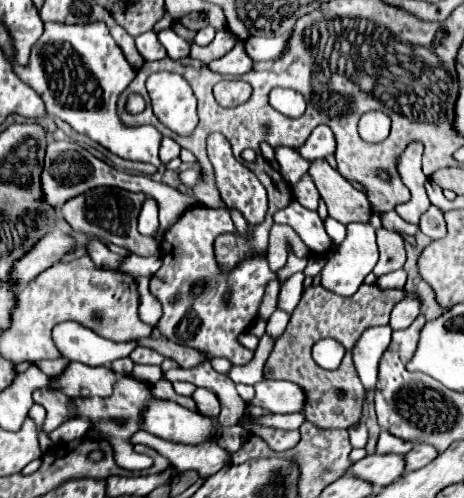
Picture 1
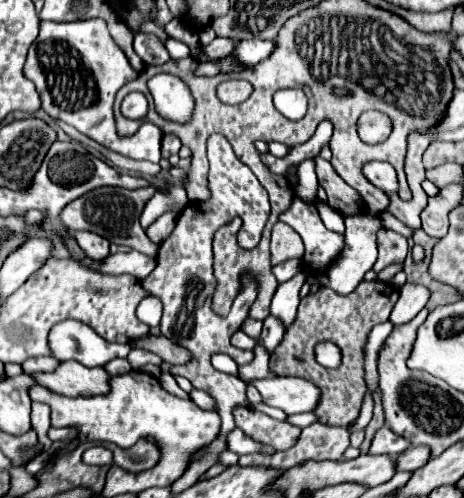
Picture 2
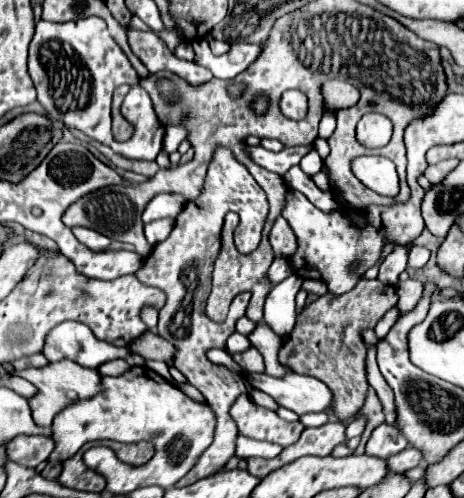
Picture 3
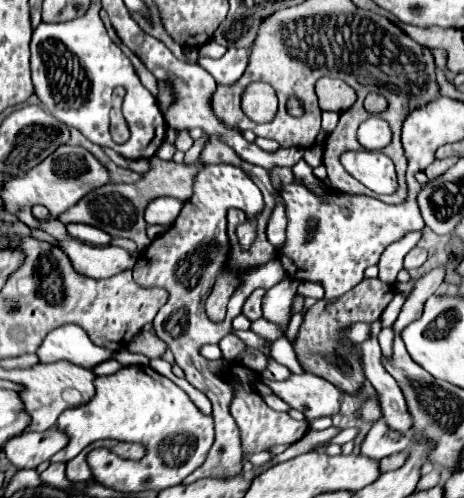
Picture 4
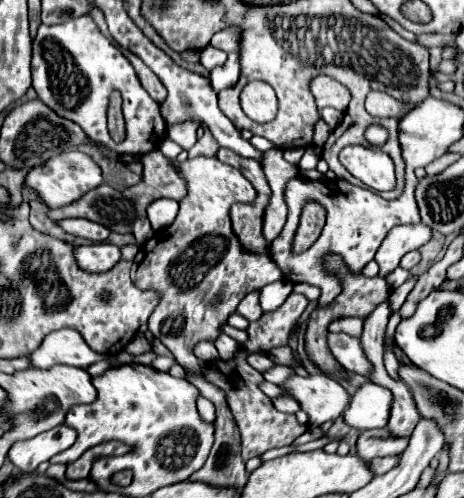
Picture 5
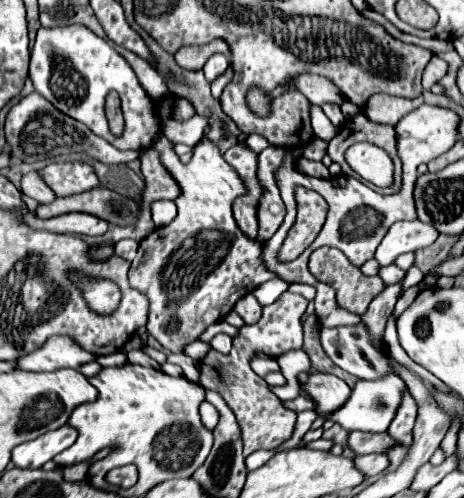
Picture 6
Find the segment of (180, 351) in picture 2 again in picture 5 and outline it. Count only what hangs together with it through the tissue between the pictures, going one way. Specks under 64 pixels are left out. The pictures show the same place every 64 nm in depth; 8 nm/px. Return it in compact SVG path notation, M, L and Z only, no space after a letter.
M144 332L136 334L134 340L130 340L130 344L126 346L126 352L130 352L130 354L144 354L150 350L152 350L152 340L148 340Z

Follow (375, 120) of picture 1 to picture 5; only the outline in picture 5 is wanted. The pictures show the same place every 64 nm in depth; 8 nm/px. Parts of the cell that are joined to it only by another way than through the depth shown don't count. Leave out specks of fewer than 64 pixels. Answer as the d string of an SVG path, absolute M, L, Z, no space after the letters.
M372 124L364 130L364 138L370 146L382 146L388 140L388 130L378 126L378 124Z

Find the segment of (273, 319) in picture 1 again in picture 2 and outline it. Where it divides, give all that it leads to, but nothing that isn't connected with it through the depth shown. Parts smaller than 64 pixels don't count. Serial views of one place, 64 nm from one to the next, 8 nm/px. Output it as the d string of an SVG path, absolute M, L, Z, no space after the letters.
M268 316L264 320L264 328L262 328L262 334L260 334L260 344L264 344L268 348L268 352L272 352L276 348L276 344L282 340L284 336L284 324L280 318L276 316Z

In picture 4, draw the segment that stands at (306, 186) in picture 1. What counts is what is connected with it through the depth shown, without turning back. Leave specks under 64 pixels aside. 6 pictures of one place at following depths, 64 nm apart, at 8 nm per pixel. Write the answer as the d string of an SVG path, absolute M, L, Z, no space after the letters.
M318 144L306 148L304 152L304 162L310 166L310 168L318 168L322 164L322 148Z

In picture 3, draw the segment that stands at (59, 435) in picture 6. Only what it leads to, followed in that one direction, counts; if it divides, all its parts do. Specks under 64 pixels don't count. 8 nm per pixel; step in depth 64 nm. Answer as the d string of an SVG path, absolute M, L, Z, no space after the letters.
M16 436L6 446L6 454L12 462L22 464L26 468L36 468L40 462L44 462L54 448L52 438L44 436Z

